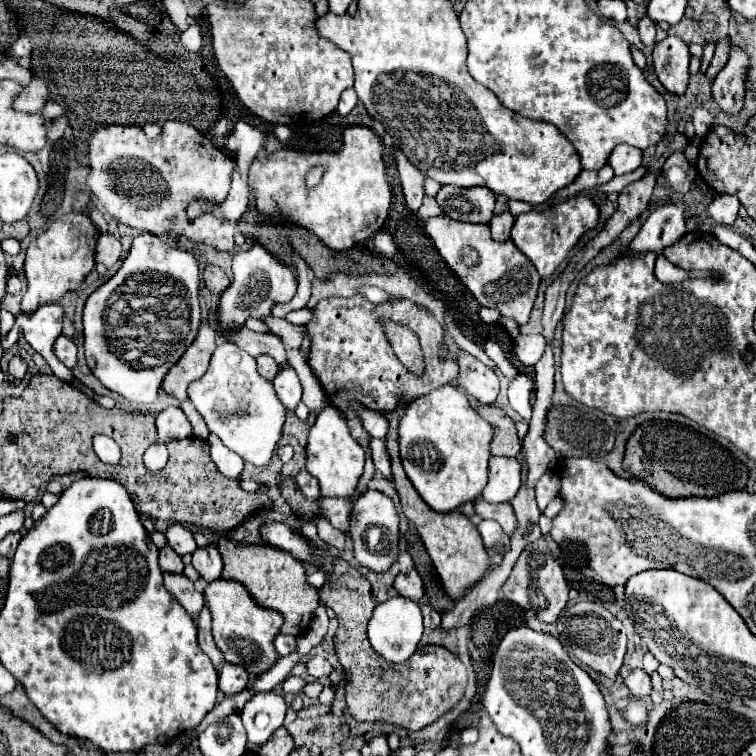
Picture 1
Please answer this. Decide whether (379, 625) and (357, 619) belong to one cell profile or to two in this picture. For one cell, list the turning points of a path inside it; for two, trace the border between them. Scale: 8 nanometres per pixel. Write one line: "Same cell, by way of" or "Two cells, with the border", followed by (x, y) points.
Two cells, with the border (376, 604), (368, 624), (367, 633), (373, 649), (381, 657), (384, 657), (391, 663), (404, 663), (407, 662), (407, 659), (411, 658), (420, 646)

